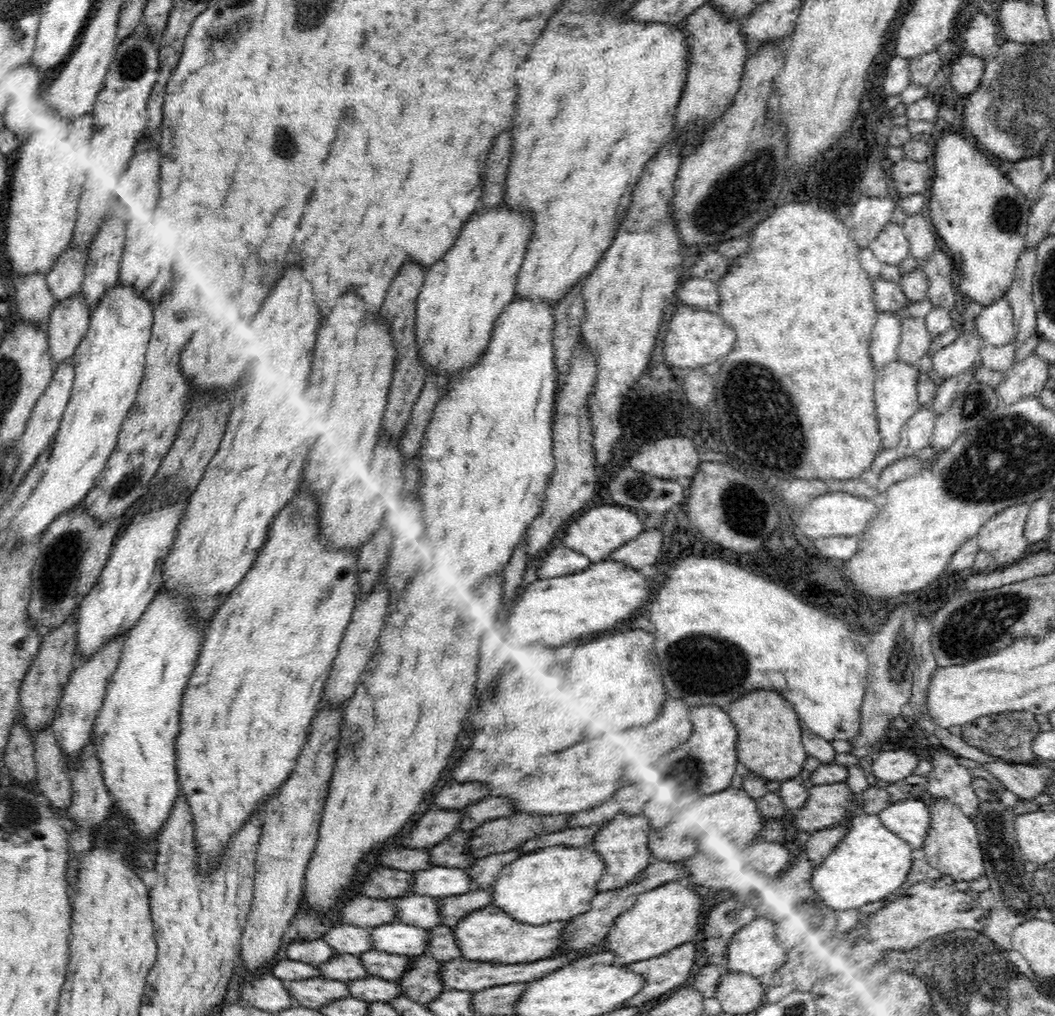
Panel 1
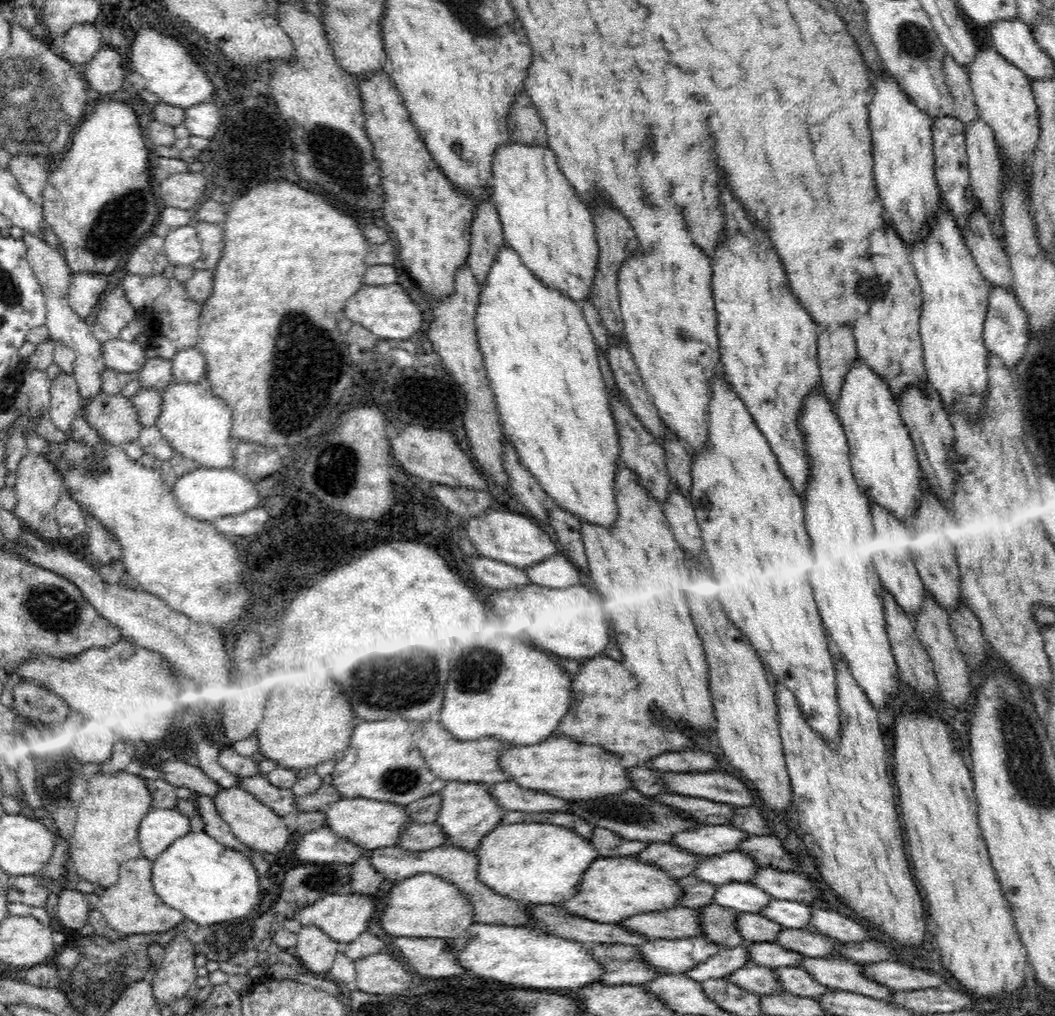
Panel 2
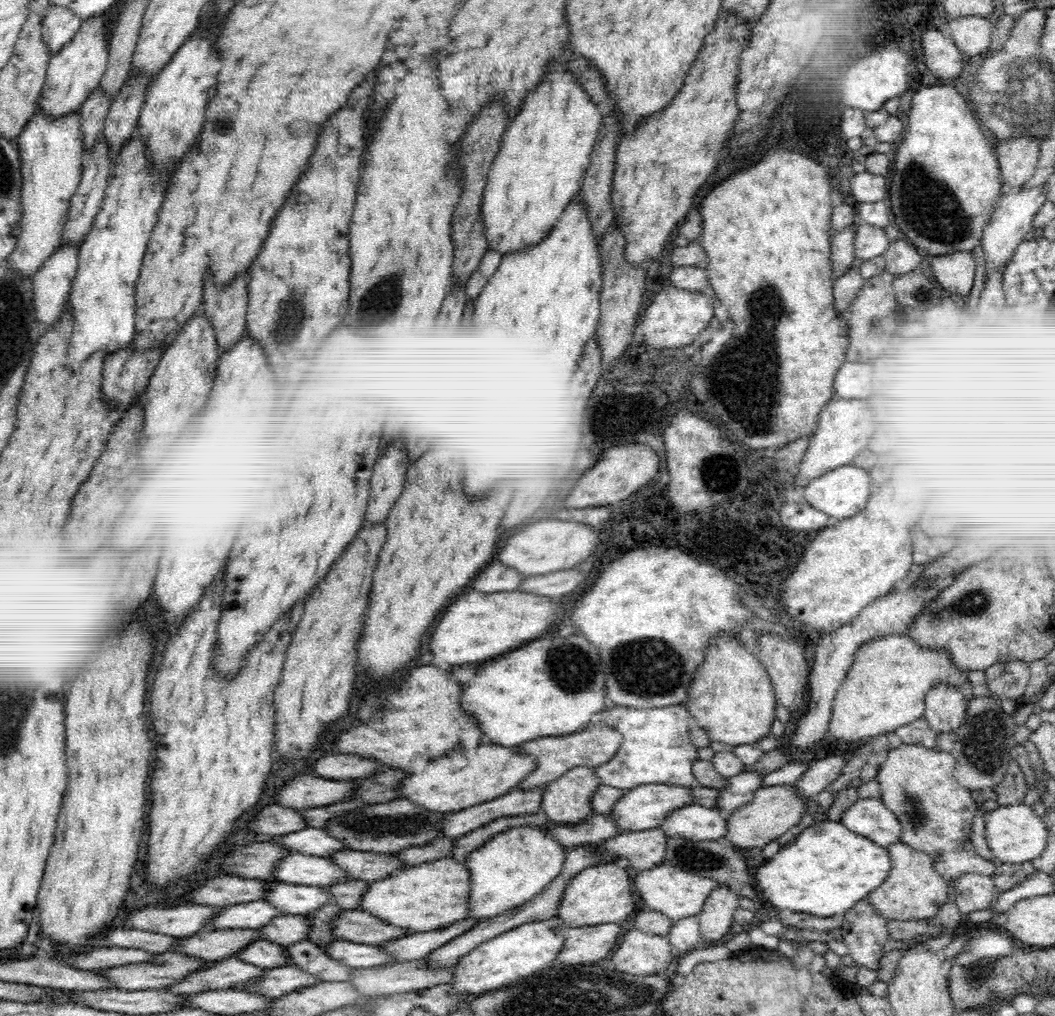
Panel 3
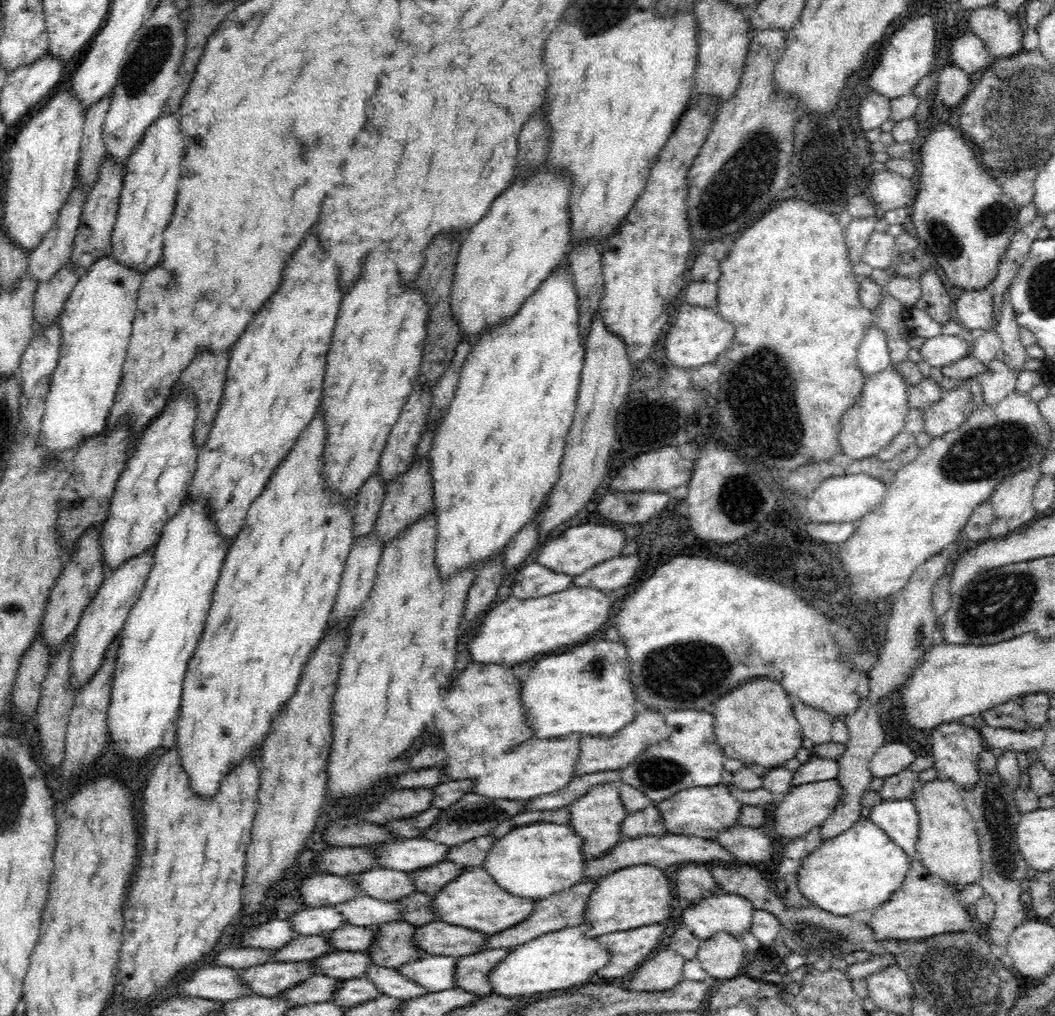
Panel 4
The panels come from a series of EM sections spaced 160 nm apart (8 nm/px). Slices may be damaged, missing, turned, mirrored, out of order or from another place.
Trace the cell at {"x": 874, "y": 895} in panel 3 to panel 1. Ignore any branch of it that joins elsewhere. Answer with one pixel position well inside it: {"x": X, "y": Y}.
{"x": 929, "y": 908}

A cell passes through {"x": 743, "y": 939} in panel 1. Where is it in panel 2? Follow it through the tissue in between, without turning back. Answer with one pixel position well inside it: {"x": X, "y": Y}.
{"x": 344, "y": 916}

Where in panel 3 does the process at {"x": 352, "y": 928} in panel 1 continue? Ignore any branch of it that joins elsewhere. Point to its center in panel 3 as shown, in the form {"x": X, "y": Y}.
{"x": 253, "y": 916}

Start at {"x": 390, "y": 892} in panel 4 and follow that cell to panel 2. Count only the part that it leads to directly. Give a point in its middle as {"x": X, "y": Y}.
{"x": 736, "y": 867}

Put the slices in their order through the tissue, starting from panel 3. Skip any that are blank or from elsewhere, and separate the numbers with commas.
3, 2, 4, 1

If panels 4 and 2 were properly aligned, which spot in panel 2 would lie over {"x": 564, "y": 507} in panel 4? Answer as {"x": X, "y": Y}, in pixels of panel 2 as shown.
{"x": 506, "y": 496}

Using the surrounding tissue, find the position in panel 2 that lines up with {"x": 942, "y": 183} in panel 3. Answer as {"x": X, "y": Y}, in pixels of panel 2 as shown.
{"x": 110, "y": 184}

